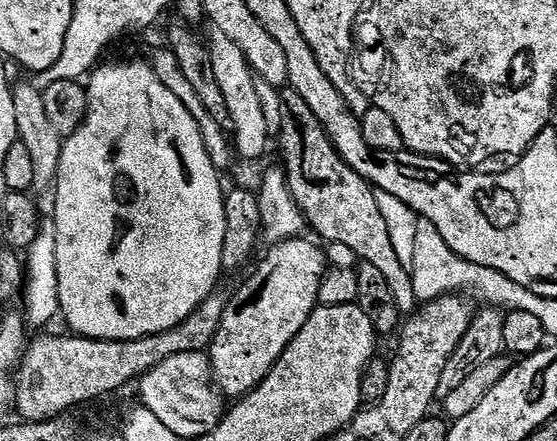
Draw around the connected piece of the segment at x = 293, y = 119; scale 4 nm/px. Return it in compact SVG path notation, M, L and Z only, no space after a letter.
M290 88L282 91L283 109L286 111L283 116L283 129L278 135L279 150L283 153L281 168L287 173L287 183L297 200L297 204L303 209L303 217L306 225L311 226L323 237L324 243L336 242L346 244L356 259L374 264L385 276L389 288L393 288L393 300L397 300L397 308L400 315L410 316L419 309L421 303L417 292L413 292L413 280L411 271L401 260L397 260L397 252L393 252L393 243L389 241L389 231L385 225L385 219L381 216L381 208L377 208L377 191L371 183L366 182L337 152L337 148L331 142L330 136L325 132L321 120L313 116L313 111L309 109L309 104L297 96L297 92Z

